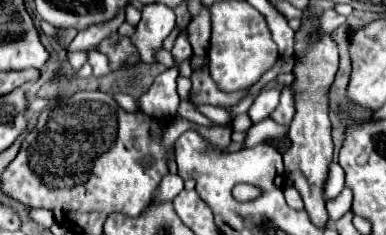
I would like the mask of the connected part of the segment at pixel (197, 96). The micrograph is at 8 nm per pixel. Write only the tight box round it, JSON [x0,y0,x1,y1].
[190,70,246,106]

